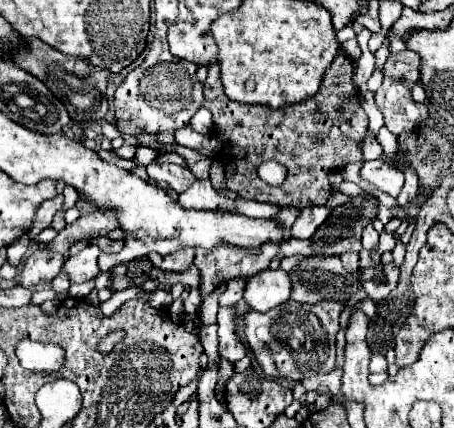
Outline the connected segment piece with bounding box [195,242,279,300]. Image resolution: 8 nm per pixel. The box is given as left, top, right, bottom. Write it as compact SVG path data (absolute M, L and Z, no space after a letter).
M217 246L217 250L195 250L195 266L201 272L199 294L205 300L221 284L233 278L251 278L253 274L269 268L279 246L261 246L261 254L249 254L249 250L237 250L233 246Z

